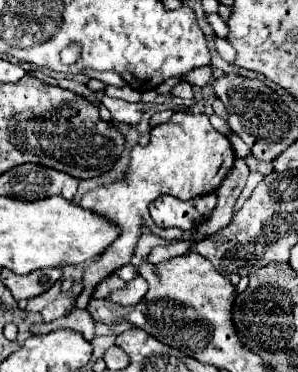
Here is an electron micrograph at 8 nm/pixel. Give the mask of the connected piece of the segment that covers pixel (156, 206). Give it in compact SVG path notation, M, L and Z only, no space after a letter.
M205 194L195 200L179 200L175 196L159 196L149 204L151 218L157 226L169 228L177 226L181 230L195 230L201 222L205 222L217 202L217 194Z

